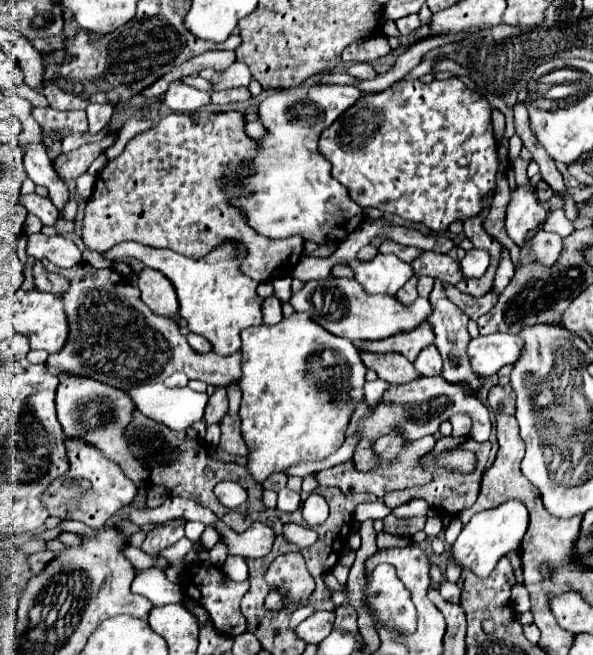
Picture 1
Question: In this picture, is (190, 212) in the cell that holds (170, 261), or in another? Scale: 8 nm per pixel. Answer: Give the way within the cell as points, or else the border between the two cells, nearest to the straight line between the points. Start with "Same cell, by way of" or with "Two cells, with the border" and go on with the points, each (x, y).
Two cells, with the border (136, 242), (152, 246), (153, 248), (174, 250), (183, 256), (187, 256), (187, 258), (195, 260), (208, 256), (220, 245)

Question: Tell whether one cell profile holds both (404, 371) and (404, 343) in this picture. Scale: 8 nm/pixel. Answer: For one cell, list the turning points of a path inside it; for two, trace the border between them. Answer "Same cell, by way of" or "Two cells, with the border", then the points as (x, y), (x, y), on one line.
Two cells, with the border (361, 354), (367, 352), (373, 354), (386, 354), (394, 352), (405, 356), (407, 360), (413, 362)

